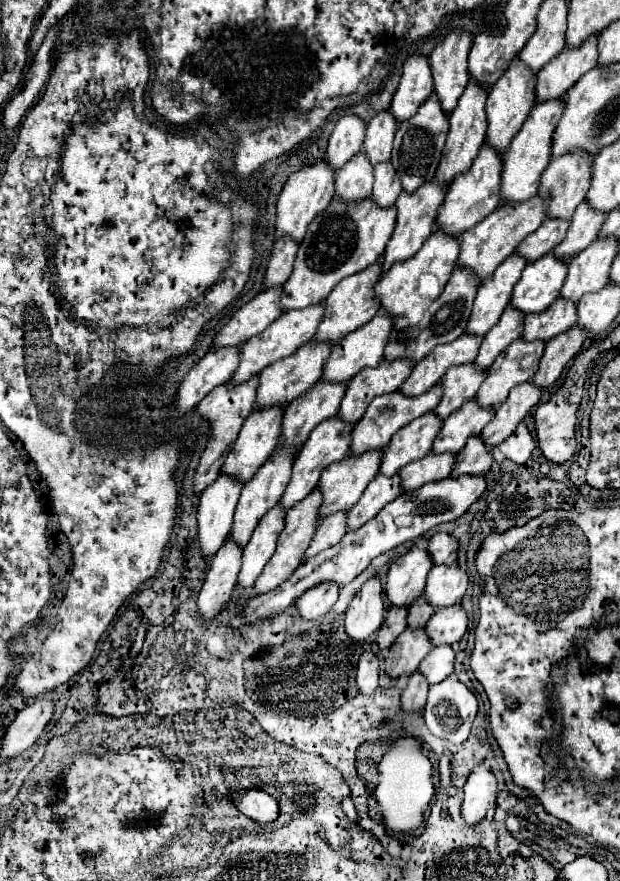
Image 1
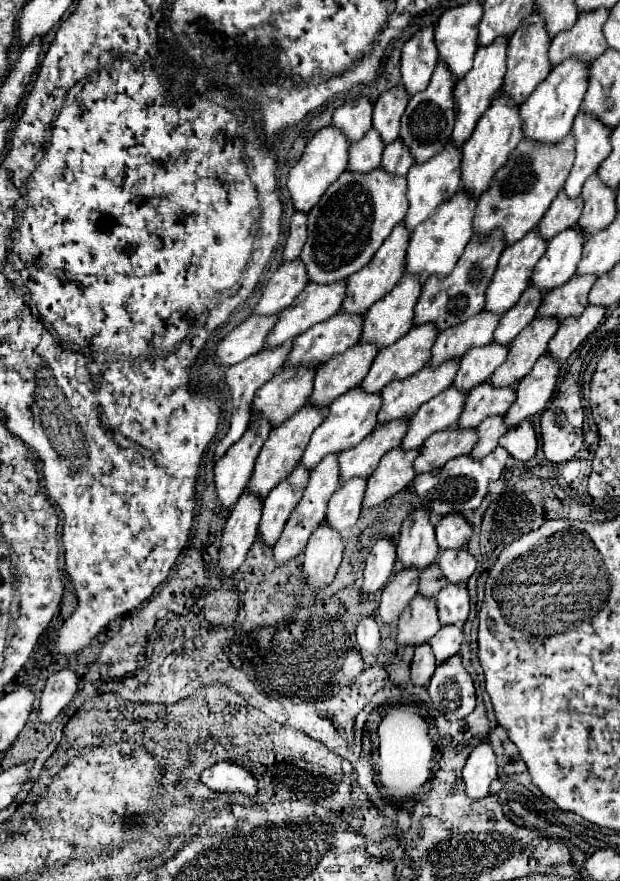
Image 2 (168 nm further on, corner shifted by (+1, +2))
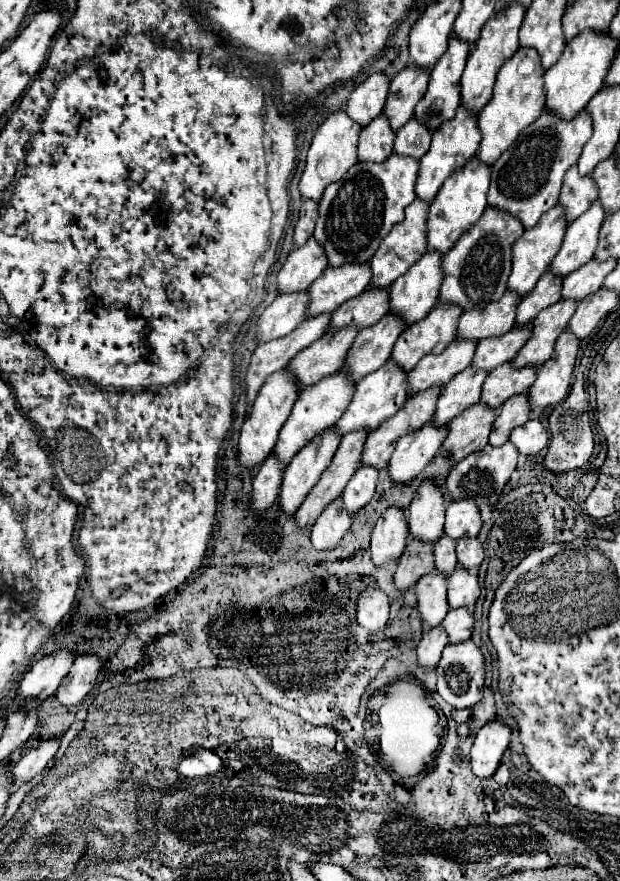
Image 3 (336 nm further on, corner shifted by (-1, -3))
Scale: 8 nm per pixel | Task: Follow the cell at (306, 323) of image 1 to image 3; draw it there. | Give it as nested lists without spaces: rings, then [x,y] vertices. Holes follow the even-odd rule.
[[[346,264],[340,268],[326,268],[326,272],[310,286],[310,304],[306,318],[320,314],[332,314],[338,306],[350,298],[356,298],[368,288],[370,266],[368,264]]]

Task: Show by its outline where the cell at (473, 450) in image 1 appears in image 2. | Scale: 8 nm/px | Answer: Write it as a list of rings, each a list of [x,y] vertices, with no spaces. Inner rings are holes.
[[[492,415],[486,417],[480,425],[478,425],[478,433],[480,439],[472,449],[472,457],[474,459],[484,459],[488,453],[492,453],[498,447],[498,439],[500,435],[508,429],[508,425],[504,423],[504,415]]]

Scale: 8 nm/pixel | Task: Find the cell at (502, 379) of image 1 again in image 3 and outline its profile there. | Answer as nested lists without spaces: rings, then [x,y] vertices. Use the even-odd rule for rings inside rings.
[[[560,300],[554,306],[542,310],[532,322],[530,340],[516,354],[512,366],[518,370],[526,366],[534,366],[534,368],[542,366],[542,362],[546,362],[552,356],[554,342],[564,332],[568,320],[574,316],[576,306],[578,304],[574,300]]]

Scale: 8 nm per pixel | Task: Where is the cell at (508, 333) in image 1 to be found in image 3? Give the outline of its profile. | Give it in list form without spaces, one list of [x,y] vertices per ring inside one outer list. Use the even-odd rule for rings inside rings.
[[[550,270],[542,274],[542,278],[538,280],[536,288],[520,300],[518,308],[516,308],[516,328],[520,326],[528,326],[536,314],[552,304],[556,304],[560,300],[560,288],[562,288],[562,278],[552,274]]]

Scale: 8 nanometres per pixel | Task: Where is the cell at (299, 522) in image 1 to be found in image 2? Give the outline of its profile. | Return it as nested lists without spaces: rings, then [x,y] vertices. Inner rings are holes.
[[[332,453],[328,457],[324,457],[324,461],[320,461],[316,465],[316,469],[312,469],[312,475],[310,475],[310,481],[306,485],[306,491],[304,491],[304,497],[302,501],[296,505],[296,509],[292,511],[290,519],[286,521],[286,527],[278,539],[278,543],[274,545],[274,557],[278,563],[286,563],[290,561],[292,557],[300,555],[304,549],[306,549],[306,543],[312,535],[312,531],[324,521],[326,517],[326,505],[330,501],[330,497],[334,495],[334,491],[340,487],[340,467],[338,467],[338,453]]]

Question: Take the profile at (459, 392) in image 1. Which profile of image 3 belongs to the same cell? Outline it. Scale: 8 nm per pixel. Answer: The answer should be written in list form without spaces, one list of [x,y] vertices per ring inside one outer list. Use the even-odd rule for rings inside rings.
[[[514,328],[514,330],[506,332],[504,336],[486,338],[482,342],[478,342],[476,354],[472,360],[472,368],[490,372],[490,370],[514,360],[514,356],[526,344],[528,338],[530,338],[530,328]]]

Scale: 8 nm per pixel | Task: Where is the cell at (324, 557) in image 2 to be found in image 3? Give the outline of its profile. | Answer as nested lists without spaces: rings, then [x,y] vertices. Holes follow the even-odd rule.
[[[342,498],[334,500],[332,504],[326,506],[322,516],[312,526],[312,536],[310,536],[312,546],[316,550],[336,548],[340,540],[346,536],[346,532],[350,530],[350,524],[352,524],[352,518],[342,506]]]

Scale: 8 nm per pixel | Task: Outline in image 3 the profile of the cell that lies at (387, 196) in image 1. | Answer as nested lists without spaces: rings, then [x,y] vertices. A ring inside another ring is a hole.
[[[412,118],[396,132],[394,154],[410,156],[414,160],[420,160],[428,152],[428,148],[430,148],[430,138],[432,136],[426,130],[426,126]]]

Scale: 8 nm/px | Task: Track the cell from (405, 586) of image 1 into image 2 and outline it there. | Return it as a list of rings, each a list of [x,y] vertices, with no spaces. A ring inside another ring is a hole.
[[[414,509],[402,523],[398,559],[404,567],[414,565],[418,569],[426,569],[432,561],[438,559],[436,531],[426,509]]]

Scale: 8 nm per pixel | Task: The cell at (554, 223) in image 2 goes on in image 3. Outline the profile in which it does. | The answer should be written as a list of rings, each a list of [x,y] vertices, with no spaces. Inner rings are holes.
[[[572,166],[566,172],[560,200],[558,200],[558,204],[564,208],[564,220],[568,224],[574,222],[596,202],[596,198],[598,198],[598,190],[592,176],[580,176],[578,168]]]

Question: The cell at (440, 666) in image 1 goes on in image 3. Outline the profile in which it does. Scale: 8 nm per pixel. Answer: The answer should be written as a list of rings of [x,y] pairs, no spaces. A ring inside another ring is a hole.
[[[458,608],[458,610],[450,610],[448,616],[442,622],[446,634],[448,634],[448,642],[456,644],[456,642],[464,642],[470,640],[472,636],[472,626],[474,626],[474,616],[468,608]]]

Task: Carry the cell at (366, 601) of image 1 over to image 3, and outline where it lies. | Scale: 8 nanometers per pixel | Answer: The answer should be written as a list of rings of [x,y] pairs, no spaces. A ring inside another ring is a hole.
[[[388,508],[372,532],[372,562],[374,566],[384,566],[396,562],[408,542],[408,524],[404,512],[398,508]]]

